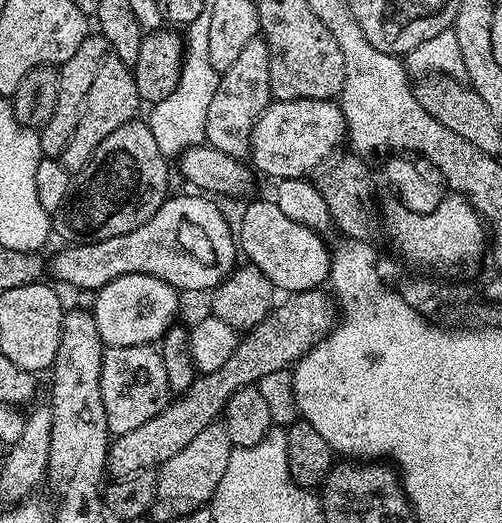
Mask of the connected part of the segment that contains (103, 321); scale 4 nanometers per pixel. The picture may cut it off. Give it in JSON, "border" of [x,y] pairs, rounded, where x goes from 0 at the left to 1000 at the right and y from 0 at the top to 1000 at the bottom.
{"border":[[[263,522],[247,530],[231,530],[215,545],[207,545],[185,566],[183,600],[191,614],[191,629],[199,629],[199,644],[211,663],[245,663],[247,660],[313,658],[323,639],[337,625],[349,623],[355,602],[357,558],[343,545],[319,537],[319,530],[303,530],[287,522]]]}

